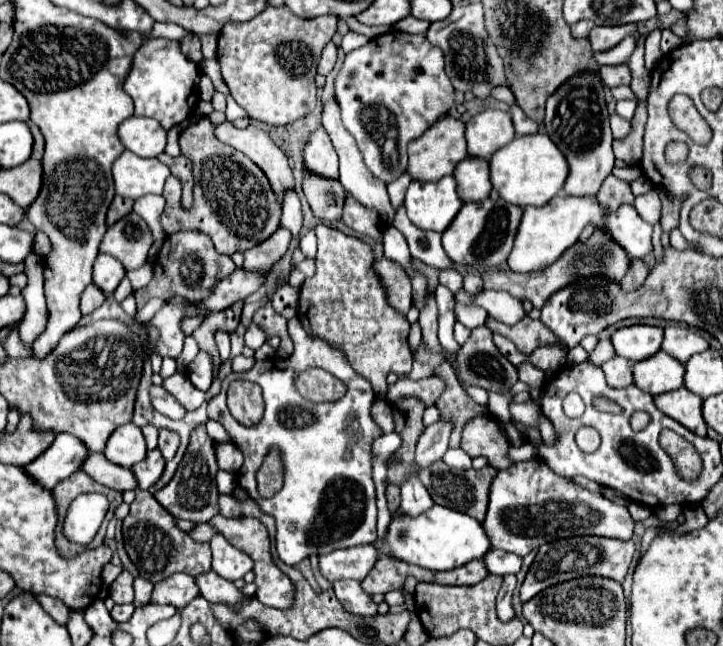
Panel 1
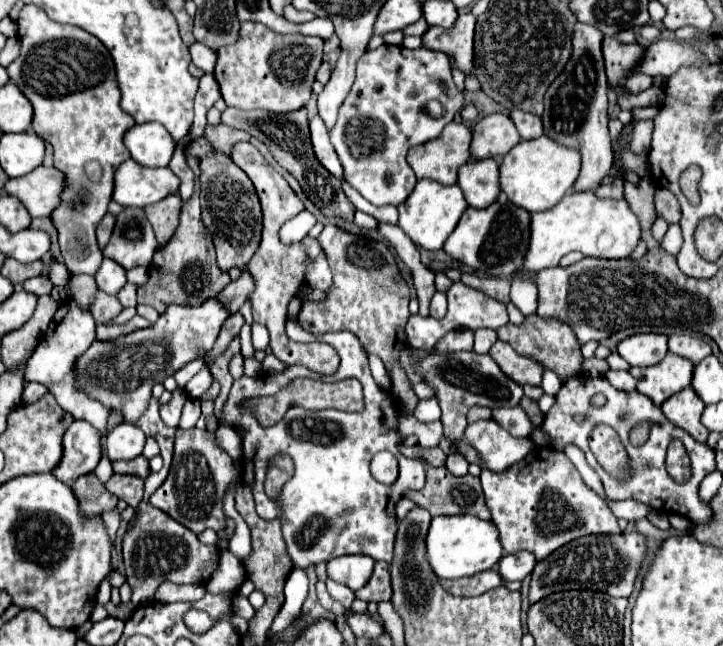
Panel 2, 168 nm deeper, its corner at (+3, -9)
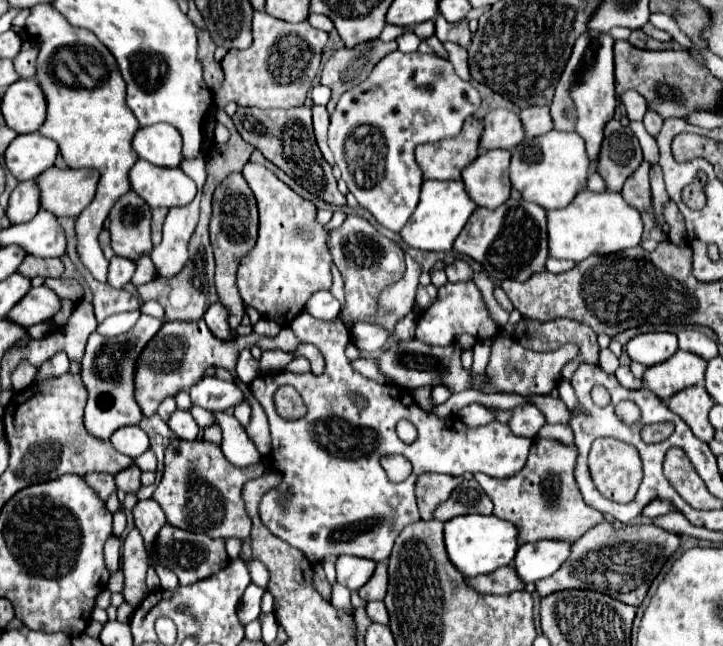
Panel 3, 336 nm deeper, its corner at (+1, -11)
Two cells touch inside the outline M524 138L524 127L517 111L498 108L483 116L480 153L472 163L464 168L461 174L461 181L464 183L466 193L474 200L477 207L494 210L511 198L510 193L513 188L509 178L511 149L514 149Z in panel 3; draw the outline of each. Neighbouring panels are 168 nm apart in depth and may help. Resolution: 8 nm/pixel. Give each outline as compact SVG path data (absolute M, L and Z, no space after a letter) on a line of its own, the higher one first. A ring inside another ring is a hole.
M498 108L483 116L480 150L511 150L524 138L524 127L517 111Z
M483 149L464 168L461 181L477 207L494 210L511 198L510 161L511 150Z

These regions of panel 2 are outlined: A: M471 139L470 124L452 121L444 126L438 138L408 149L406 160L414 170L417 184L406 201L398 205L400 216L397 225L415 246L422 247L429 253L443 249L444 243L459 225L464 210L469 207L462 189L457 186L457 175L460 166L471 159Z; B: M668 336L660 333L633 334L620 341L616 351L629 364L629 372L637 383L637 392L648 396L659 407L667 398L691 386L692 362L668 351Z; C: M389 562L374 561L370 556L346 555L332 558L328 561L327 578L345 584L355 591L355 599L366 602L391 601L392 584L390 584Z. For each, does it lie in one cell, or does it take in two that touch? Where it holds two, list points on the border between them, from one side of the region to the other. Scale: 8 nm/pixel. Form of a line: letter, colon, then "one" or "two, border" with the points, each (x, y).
A: two, border (417, 181), (426, 178), (438, 181), (441, 184), (456, 184)
B: two, border (668, 351), (657, 363), (647, 366), (629, 367)
C: two, border (375, 561), (371, 576), (364, 585), (355, 591)

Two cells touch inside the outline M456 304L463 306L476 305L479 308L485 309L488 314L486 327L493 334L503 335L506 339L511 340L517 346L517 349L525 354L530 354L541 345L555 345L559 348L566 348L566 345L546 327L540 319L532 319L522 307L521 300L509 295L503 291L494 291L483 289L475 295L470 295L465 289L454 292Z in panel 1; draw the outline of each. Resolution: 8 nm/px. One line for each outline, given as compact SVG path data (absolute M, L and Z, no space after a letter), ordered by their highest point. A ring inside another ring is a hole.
M465 289L454 292L456 304L463 306L476 305L485 309L488 316L506 325L516 325L525 316L521 300L503 291L483 289L475 295L470 295Z
M528 314L516 325L506 325L488 316L486 327L493 334L503 335L517 346L517 349L525 354L530 354L541 345L555 345L566 348L566 345L546 327L540 319L532 319Z

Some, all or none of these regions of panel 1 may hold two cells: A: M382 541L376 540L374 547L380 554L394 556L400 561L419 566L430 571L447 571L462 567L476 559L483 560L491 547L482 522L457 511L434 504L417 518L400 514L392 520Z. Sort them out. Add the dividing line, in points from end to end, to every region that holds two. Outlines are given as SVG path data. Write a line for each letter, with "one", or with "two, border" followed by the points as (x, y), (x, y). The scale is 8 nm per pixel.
A: one

